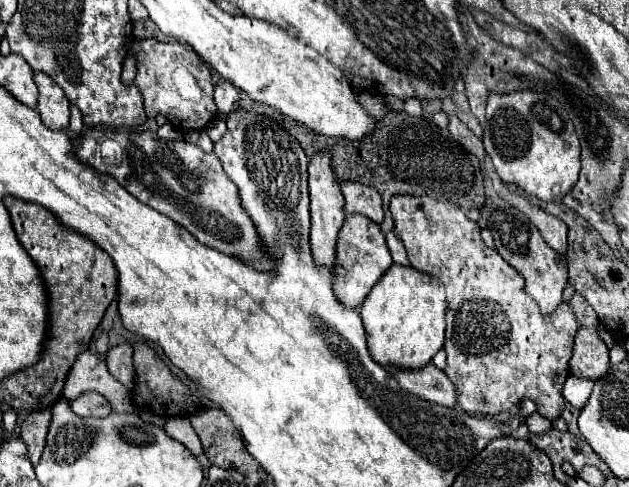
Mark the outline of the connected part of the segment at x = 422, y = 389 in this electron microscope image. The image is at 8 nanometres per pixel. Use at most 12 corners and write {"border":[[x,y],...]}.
{"border":[[434,364],[396,370],[404,390],[446,408],[458,404],[456,386]]}

